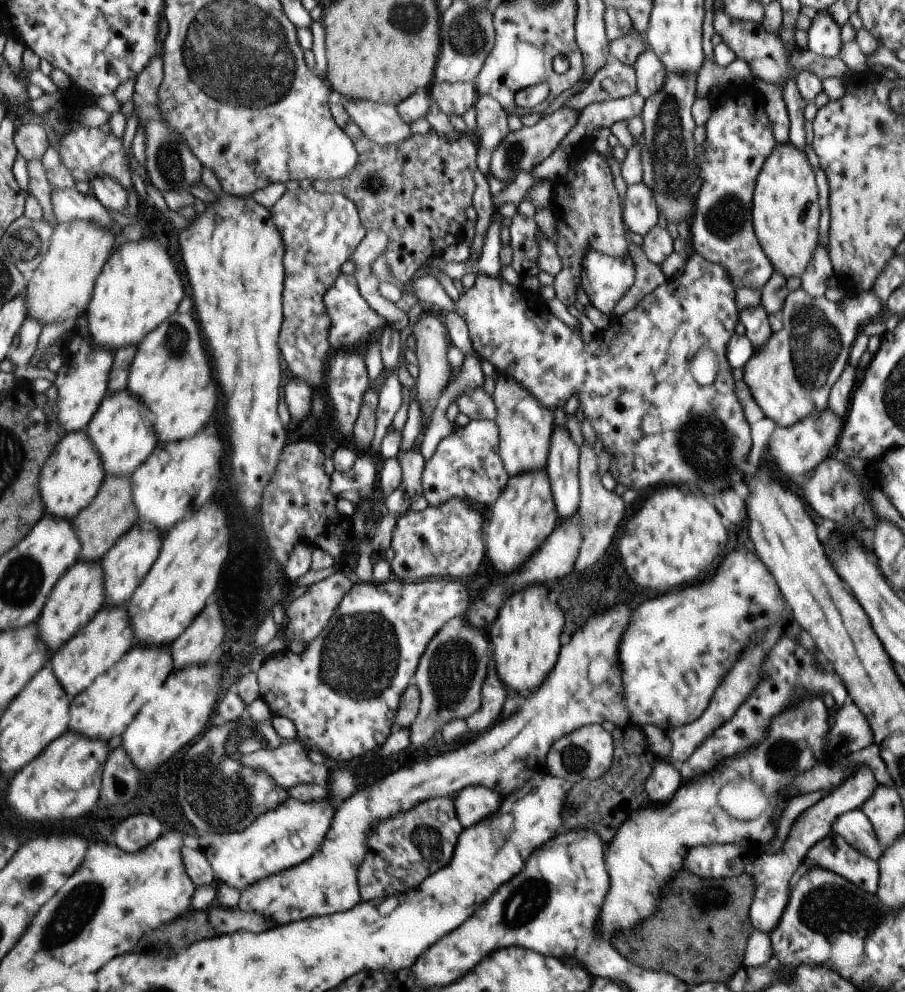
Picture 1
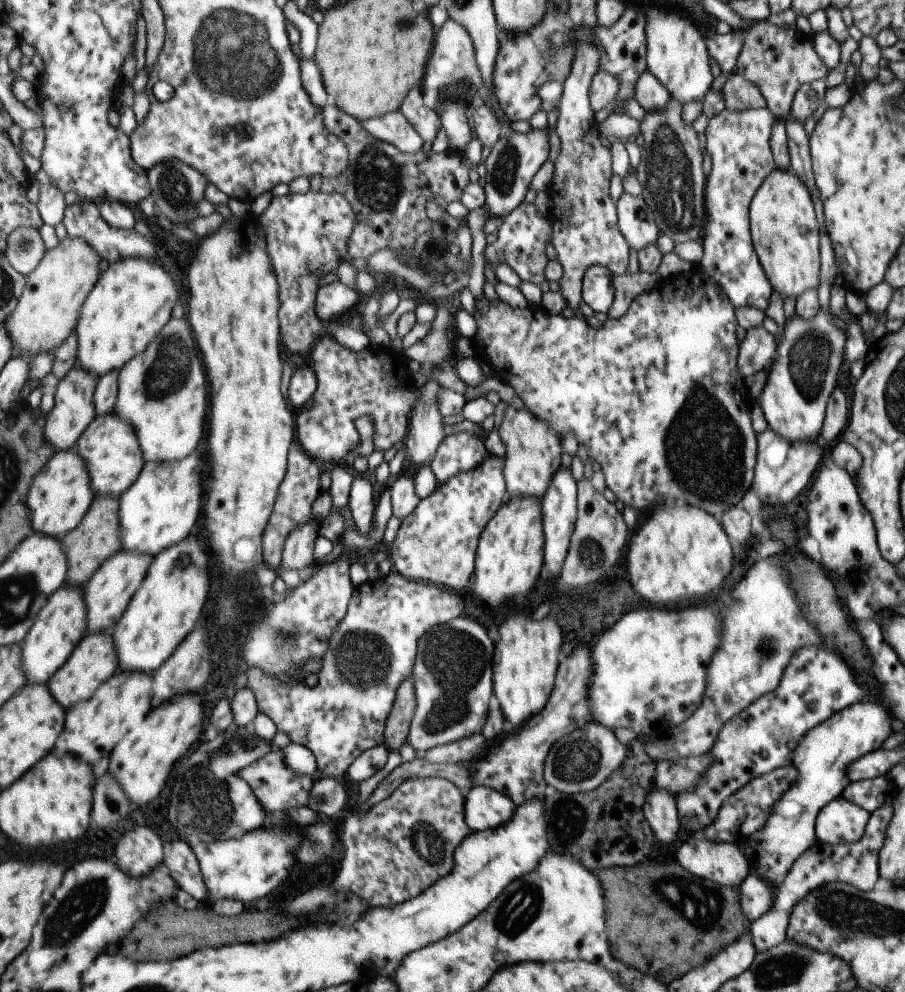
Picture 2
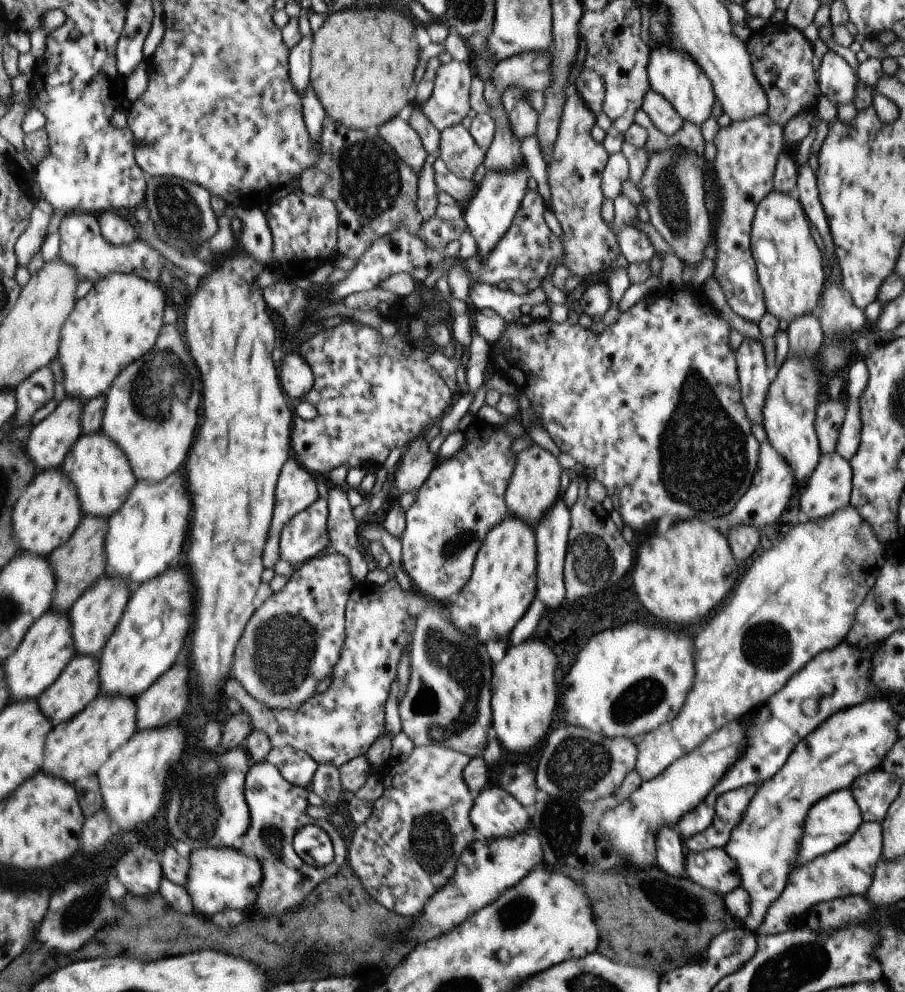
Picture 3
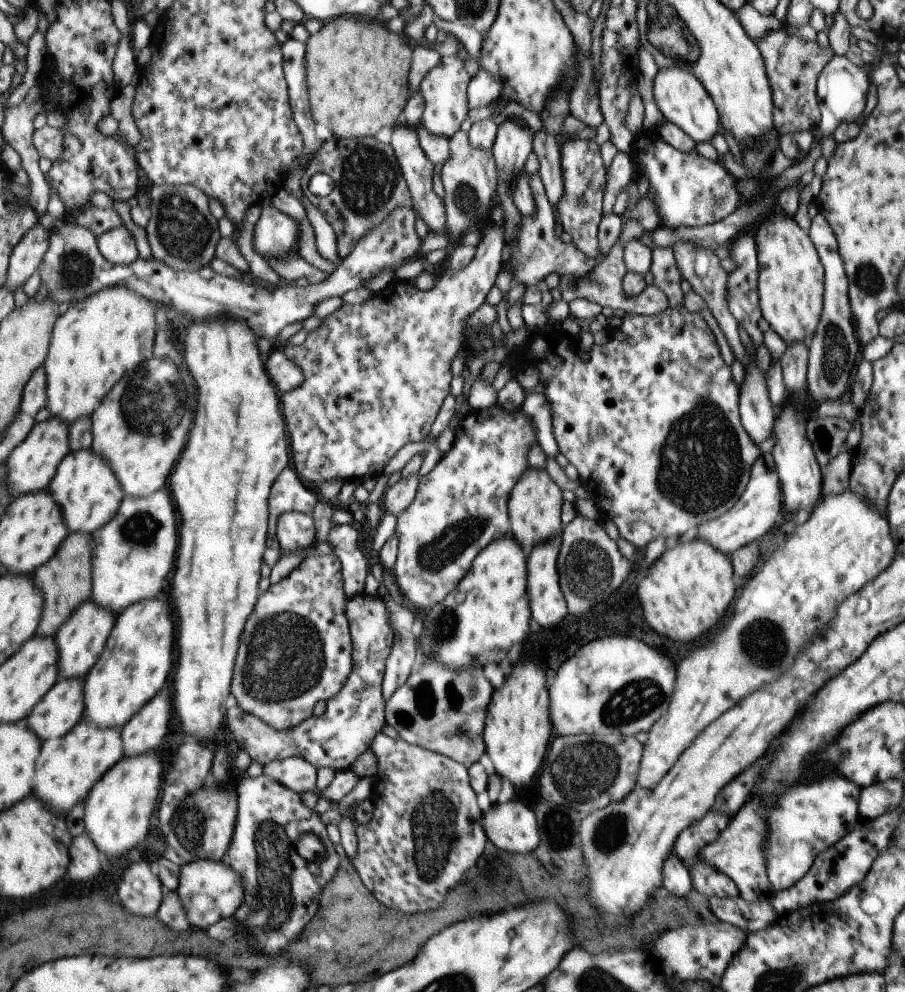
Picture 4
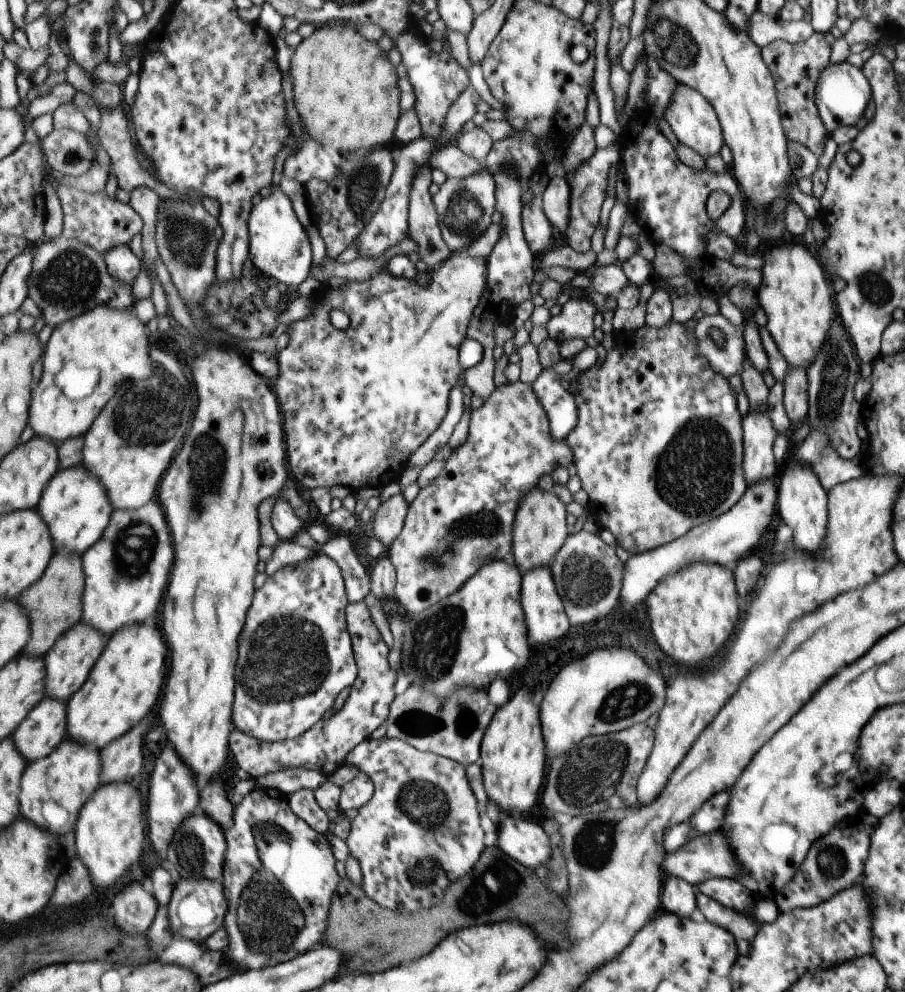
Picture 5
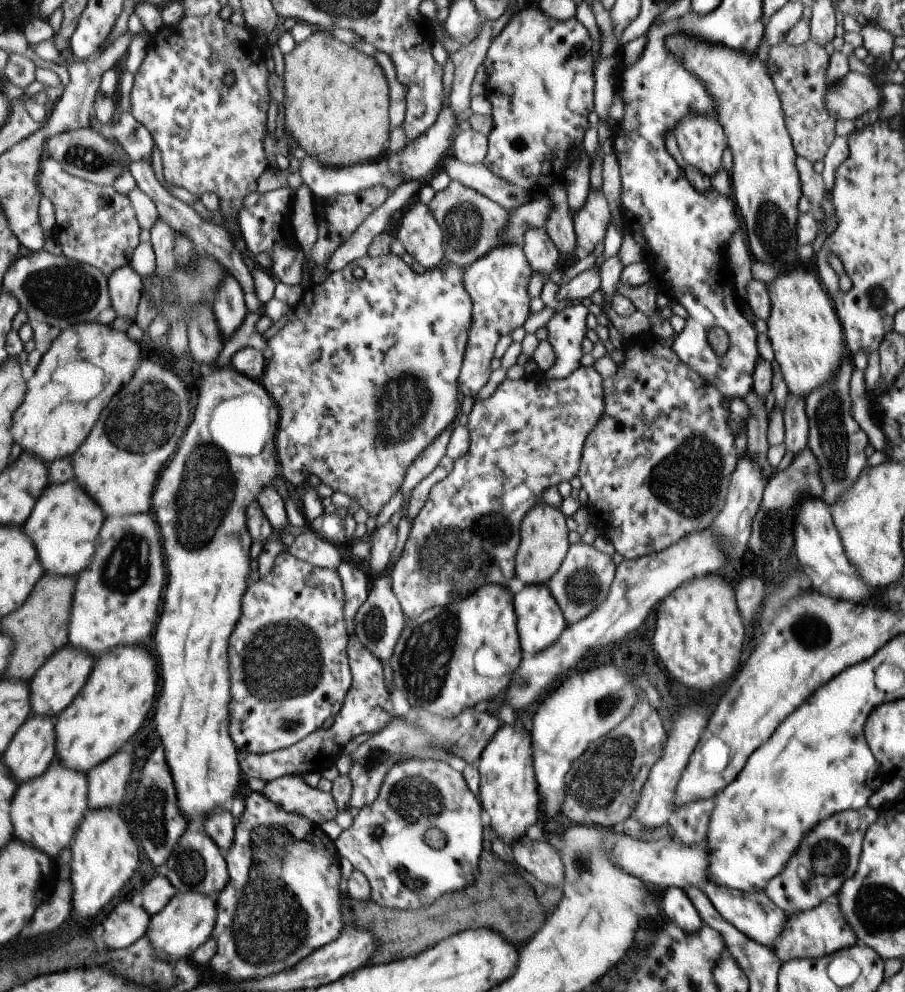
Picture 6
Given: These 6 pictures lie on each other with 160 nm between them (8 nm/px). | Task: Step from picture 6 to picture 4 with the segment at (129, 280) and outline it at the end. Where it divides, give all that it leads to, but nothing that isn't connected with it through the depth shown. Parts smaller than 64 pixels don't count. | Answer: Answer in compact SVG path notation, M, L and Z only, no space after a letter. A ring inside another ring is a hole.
M125 225L108 230L97 237L102 253L112 263L131 264L140 258L137 242Z

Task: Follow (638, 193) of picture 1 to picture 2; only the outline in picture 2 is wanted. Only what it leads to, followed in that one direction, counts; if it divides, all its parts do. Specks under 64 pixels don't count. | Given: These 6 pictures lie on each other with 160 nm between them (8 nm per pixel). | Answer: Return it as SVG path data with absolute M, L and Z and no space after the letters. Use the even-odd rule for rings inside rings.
M621 193L615 201L618 229L622 232L628 248L636 252L655 243L658 228L655 226L652 210L644 203L642 196Z

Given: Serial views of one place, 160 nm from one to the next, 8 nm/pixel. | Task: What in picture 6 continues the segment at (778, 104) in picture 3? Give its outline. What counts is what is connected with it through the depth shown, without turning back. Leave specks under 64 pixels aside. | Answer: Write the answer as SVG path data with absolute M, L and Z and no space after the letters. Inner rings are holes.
M810 39L801 46L789 46L784 41L769 47L767 52L767 70L774 84L779 100L785 127L796 155L815 164L824 160L835 135L835 119L825 108L826 86L825 72L829 57L821 46Z

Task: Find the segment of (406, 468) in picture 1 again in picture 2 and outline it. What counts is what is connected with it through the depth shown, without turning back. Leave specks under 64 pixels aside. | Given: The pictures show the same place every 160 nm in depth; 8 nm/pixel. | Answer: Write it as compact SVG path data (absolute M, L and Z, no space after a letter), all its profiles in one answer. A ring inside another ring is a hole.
M402 473L390 485L394 516L403 521L423 500L416 491L415 475Z

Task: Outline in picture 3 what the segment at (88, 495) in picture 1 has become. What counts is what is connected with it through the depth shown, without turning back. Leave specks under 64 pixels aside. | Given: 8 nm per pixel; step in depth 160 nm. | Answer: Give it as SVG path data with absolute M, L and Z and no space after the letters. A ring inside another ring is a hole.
M62 468L40 472L14 507L13 536L19 542L21 551L50 557L69 542L84 518L79 500L77 489L69 476L63 474Z

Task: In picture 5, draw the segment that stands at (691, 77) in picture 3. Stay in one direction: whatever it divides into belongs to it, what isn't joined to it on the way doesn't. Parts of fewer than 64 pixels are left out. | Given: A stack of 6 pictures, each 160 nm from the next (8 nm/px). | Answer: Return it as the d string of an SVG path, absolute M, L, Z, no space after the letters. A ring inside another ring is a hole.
M676 82L670 101L662 112L662 118L669 124L676 140L700 154L704 160L711 155L717 155L724 144L720 124L711 103L685 83Z

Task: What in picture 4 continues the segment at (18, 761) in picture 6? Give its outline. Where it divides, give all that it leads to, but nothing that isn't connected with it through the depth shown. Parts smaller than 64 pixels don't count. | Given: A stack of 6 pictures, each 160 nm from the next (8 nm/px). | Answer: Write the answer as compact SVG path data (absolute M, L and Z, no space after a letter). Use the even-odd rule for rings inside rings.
M63 677L27 718L43 738L59 738L81 722L85 712L85 680ZM55 734L55 736L53 736Z

